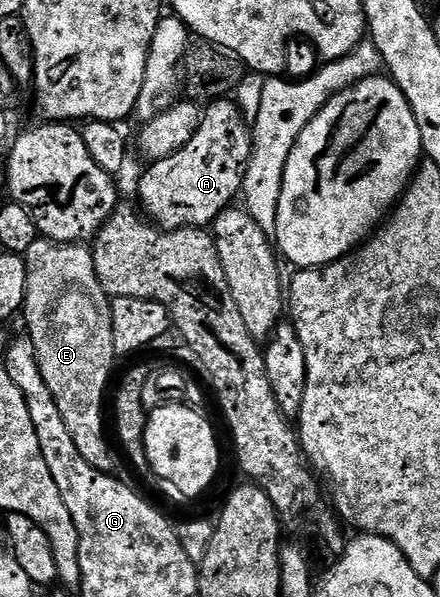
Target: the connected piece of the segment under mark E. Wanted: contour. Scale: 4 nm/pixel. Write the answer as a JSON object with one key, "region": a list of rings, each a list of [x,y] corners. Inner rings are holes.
{"region":[[[40,239],[33,243],[33,247],[29,247],[25,260],[27,294],[23,300],[21,317],[27,320],[26,336],[31,338],[33,347],[37,347],[37,367],[41,367],[41,379],[45,379],[49,395],[53,395],[53,403],[57,403],[57,411],[61,411],[61,419],[65,419],[65,427],[73,443],[77,443],[81,459],[102,473],[114,474],[115,457],[103,434],[103,396],[107,393],[117,354],[113,343],[111,298],[95,274],[95,254],[83,243],[62,245],[59,241]]]}

